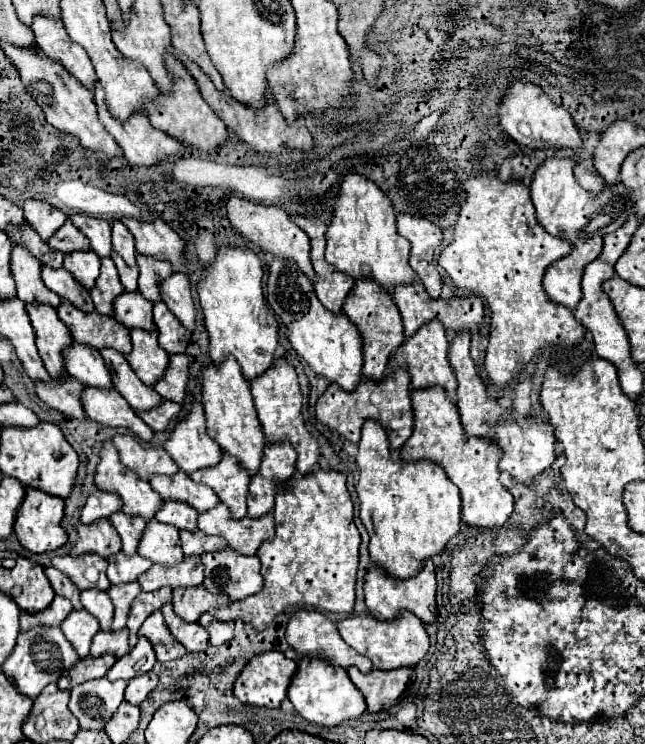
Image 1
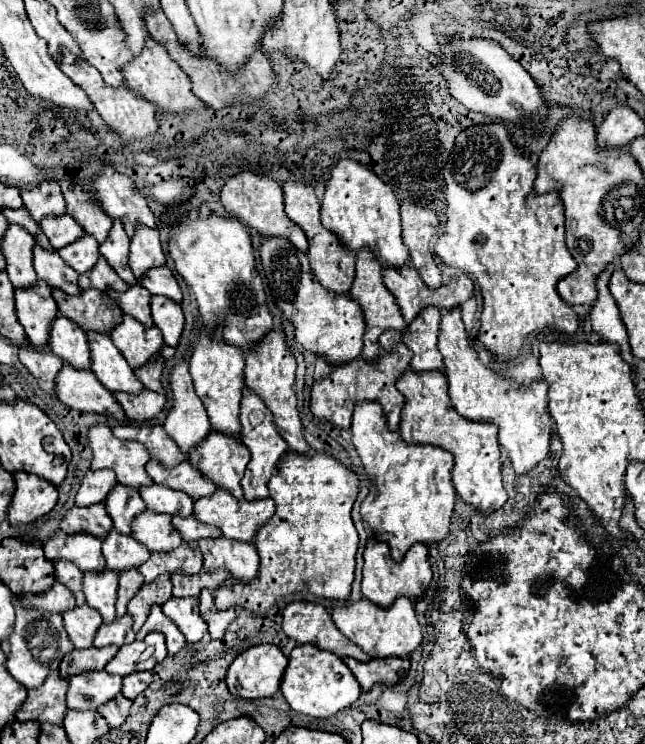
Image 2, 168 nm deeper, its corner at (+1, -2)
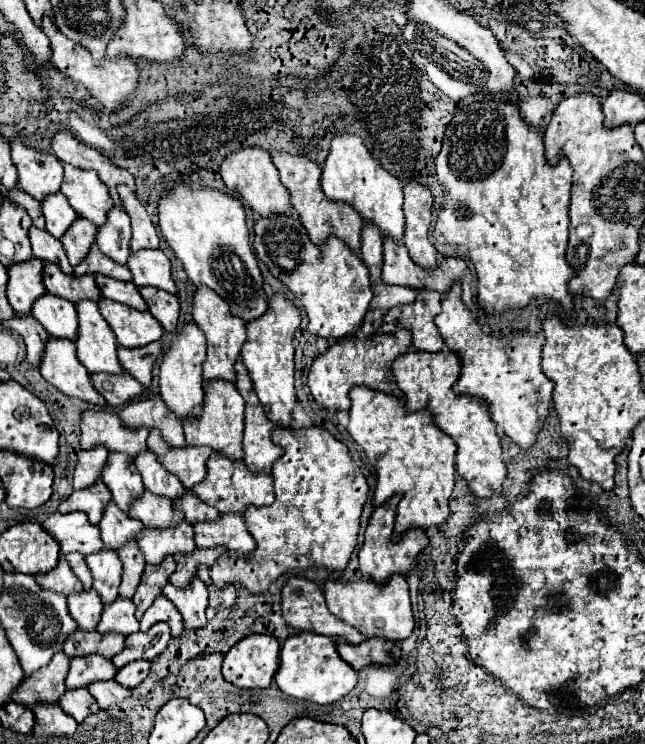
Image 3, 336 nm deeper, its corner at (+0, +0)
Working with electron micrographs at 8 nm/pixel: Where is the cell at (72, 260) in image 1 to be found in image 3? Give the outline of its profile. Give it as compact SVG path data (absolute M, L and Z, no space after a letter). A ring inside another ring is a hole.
M77 217L69 227L69 231L65 231L65 235L61 237L61 243L67 251L71 267L75 267L85 259L89 247L95 243L95 233L97 233L97 225L89 223L83 217Z

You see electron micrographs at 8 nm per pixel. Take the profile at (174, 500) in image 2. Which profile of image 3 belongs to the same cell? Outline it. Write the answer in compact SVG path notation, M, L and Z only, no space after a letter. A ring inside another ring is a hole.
M145 449L143 453L139 453L135 457L135 465L143 477L143 485L147 491L169 499L181 497L181 493L185 493L185 487L181 485L181 481L159 463L159 457L151 449Z

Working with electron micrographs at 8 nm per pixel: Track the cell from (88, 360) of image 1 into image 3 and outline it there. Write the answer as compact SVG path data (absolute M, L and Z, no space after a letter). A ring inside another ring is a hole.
M45 293L31 309L31 315L45 327L51 337L67 337L75 341L77 335L77 311L75 305L57 295Z

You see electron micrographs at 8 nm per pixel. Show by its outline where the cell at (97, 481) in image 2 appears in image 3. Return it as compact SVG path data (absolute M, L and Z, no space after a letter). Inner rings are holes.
M95 445L91 449L81 449L77 453L77 463L75 463L75 475L73 475L73 487L75 489L85 489L101 477L101 469L107 461L109 451L103 445Z

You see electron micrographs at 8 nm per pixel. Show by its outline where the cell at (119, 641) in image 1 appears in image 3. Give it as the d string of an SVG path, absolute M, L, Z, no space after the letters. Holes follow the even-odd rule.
M117 597L113 603L105 605L101 621L97 625L97 631L99 633L115 631L115 633L121 633L121 635L135 633L135 631L139 631L139 621L135 619L133 613L135 613L133 601Z

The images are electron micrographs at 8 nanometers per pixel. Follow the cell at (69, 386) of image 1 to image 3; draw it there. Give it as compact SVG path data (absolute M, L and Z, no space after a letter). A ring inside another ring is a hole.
M11 317L7 321L1 321L1 325L5 329L11 329L15 333L19 333L27 345L27 361L33 363L35 367L39 367L41 363L41 353L45 349L45 343L49 339L47 331L39 325L39 321L35 317Z

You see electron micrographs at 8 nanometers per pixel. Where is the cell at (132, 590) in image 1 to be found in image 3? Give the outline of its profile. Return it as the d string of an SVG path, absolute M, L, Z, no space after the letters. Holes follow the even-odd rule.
M135 539L121 545L121 549L117 553L119 553L121 561L123 561L123 581L121 581L121 587L119 587L119 595L121 597L133 597L133 593L135 593L135 589L139 585L141 573L145 569L143 553L141 553Z

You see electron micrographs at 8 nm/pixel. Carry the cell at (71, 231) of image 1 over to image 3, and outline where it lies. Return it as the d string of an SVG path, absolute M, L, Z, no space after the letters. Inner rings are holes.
M51 193L43 199L43 215L47 221L47 231L57 239L69 229L69 225L77 217L63 193Z

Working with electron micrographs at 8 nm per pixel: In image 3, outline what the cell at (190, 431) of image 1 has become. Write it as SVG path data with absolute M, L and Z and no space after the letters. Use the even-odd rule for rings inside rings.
M185 323L183 329L179 331L177 339L171 343L171 347L165 351L161 365L159 365L159 393L165 399L165 403L169 405L169 409L173 409L173 413L177 413L177 417L181 421L185 421L189 415L199 415L201 413L201 405L203 405L203 361L205 361L205 335L203 331L195 325L195 323Z

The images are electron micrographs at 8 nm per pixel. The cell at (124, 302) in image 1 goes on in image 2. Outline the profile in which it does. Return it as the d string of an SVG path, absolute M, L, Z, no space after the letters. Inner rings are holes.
M132 285L128 291L120 293L118 297L114 295L114 291L110 291L108 297L112 301L116 301L116 305L122 309L122 313L132 315L144 327L152 327L154 325L152 323L152 315L150 315L150 299L152 299L152 295L148 293L148 289L144 289L140 285Z

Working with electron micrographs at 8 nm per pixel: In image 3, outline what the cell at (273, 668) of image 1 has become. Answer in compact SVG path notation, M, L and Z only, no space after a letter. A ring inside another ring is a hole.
M247 635L223 659L223 677L243 689L269 687L279 667L279 641L271 635Z

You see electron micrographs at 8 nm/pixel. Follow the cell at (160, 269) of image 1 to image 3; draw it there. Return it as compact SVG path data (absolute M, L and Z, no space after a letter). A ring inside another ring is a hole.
M117 185L117 193L121 197L123 209L131 217L131 227L133 227L133 239L131 239L131 249L157 249L159 247L159 237L155 231L155 225L151 223L149 213L137 199L137 195L127 187L127 185Z

